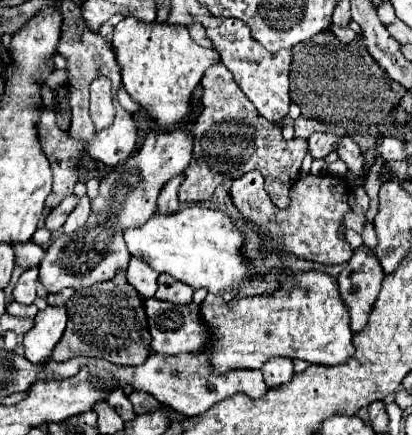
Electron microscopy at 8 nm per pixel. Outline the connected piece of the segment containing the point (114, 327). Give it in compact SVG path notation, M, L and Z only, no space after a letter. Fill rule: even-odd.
M119 272L107 282L77 290L65 308L69 316L67 330L59 340L59 346L51 352L51 360L65 362L73 356L93 356L117 366L139 366L151 354L151 336L143 302L125 280L125 272Z

